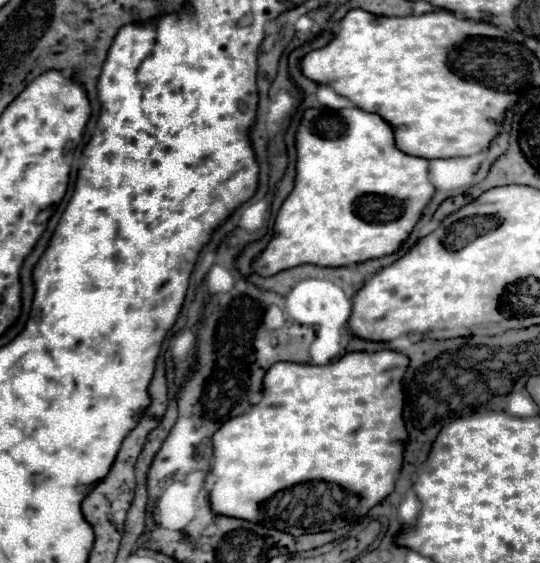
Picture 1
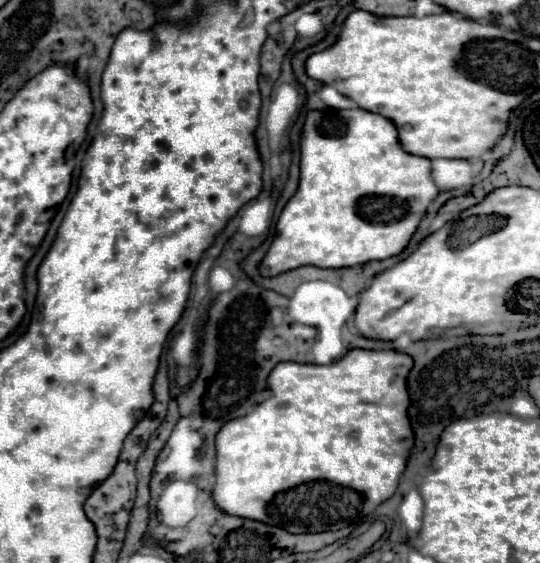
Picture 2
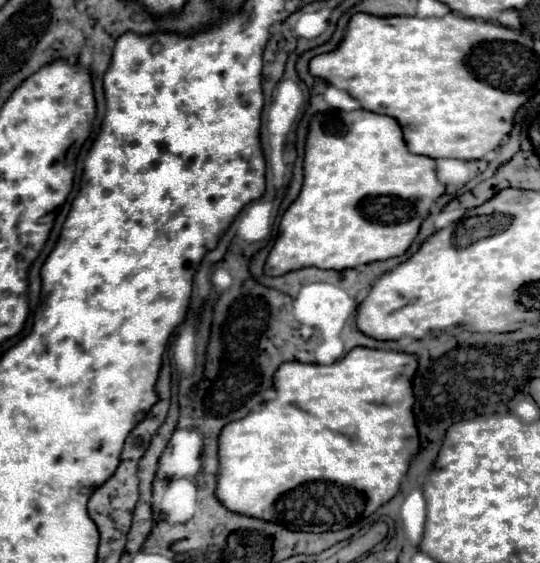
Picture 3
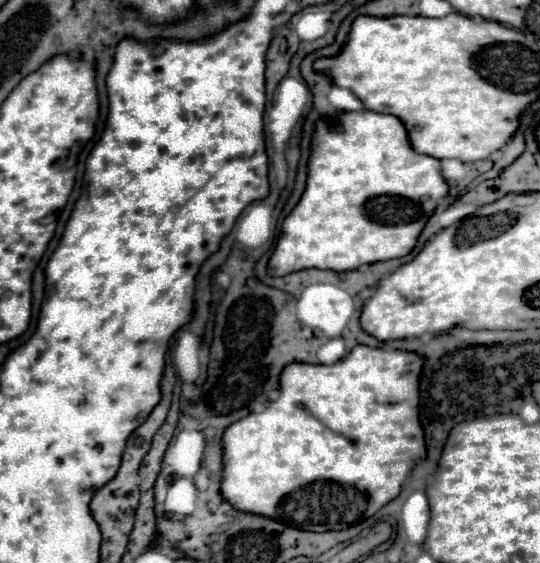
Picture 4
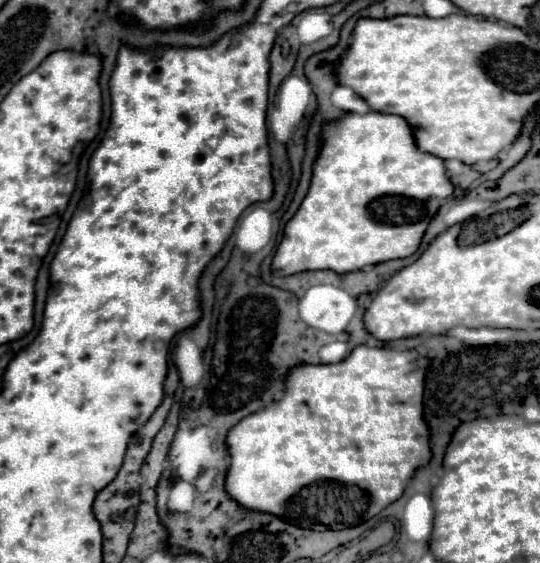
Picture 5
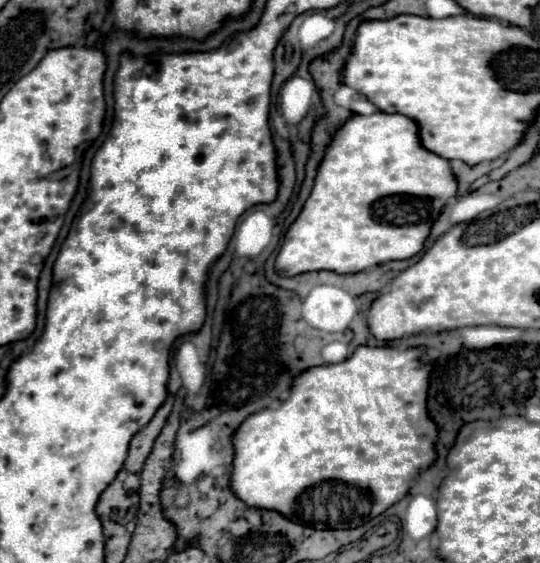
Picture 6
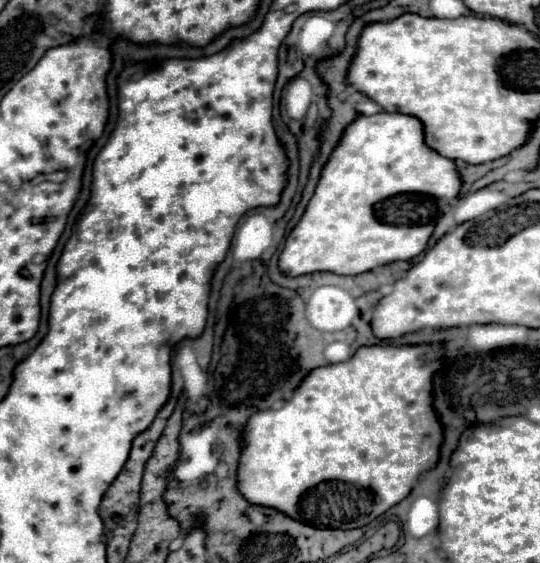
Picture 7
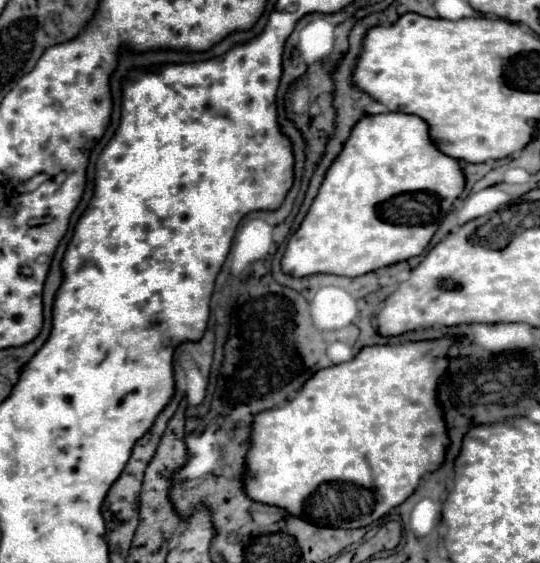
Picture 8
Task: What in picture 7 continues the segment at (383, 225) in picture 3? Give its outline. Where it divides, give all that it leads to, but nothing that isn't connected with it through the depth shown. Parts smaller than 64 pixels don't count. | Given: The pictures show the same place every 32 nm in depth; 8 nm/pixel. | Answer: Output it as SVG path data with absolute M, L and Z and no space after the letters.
M378 112L372 116L356 116L356 120L352 120L352 124L348 124L348 128L344 130L344 136L340 136L336 148L332 150L328 162L322 168L322 174L318 178L314 196L310 198L300 222L292 228L292 232L286 236L286 244L284 250L278 258L278 268L284 276L302 276L302 274L310 274L310 272L334 272L334 274L344 274L344 276L356 276L362 274L366 270L372 270L376 266L388 264L388 262L396 262L396 260L410 260L414 256L418 256L424 248L426 242L434 230L434 224L438 222L438 218L448 210L448 202L452 198L456 198L460 192L460 174L456 172L456 166L452 160L440 156L438 152L434 152L432 148L426 146L424 142L424 128L422 122L414 116L406 116L406 114L388 114L388 112Z

